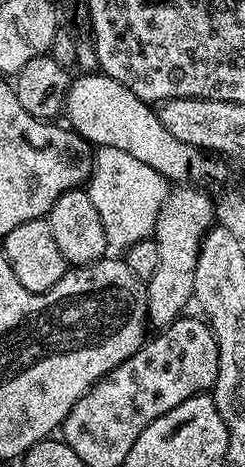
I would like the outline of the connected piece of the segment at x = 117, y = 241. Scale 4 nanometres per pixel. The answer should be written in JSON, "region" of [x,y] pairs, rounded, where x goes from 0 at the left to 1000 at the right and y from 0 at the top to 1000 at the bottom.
{"region":[[[416,313],[388,323],[351,405],[367,428],[384,428],[384,445],[400,445],[400,463],[416,463],[416,488],[433,497],[445,529],[518,531],[563,514],[633,503],[645,454],[686,426],[694,392],[629,368],[612,351],[547,343],[531,325]]]}

